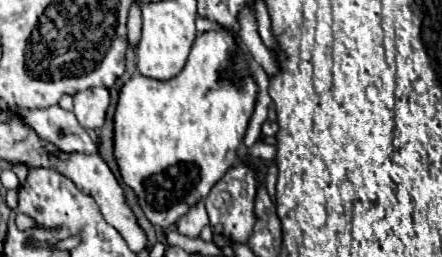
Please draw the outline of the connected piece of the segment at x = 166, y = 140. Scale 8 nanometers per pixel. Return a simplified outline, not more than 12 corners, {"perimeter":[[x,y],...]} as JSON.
{"perimeter":[[228,28],[122,86],[114,156],[168,228],[232,168],[258,98]]}

